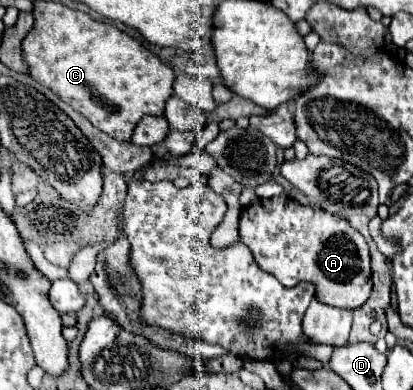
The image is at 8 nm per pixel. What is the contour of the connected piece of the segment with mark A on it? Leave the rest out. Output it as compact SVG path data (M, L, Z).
M280 194L270 200L256 200L242 210L240 238L252 250L258 266L276 276L286 288L310 282L320 302L346 310L360 308L370 298L372 272L368 244L340 214L332 214L314 204L302 206L294 198Z

